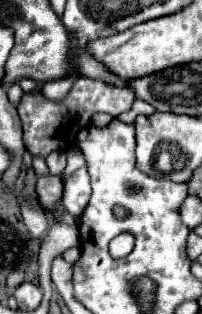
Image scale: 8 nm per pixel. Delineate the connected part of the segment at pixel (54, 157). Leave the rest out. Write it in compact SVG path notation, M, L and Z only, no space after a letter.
M52 152L46 158L46 164L48 164L48 168L50 168L52 174L60 174L66 168L66 154L64 152Z

